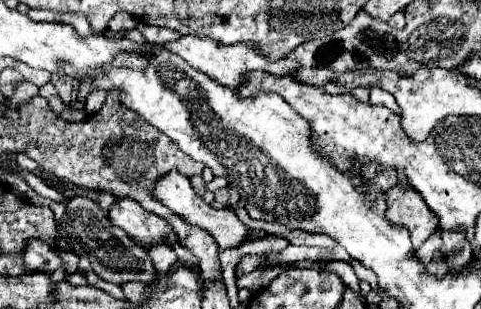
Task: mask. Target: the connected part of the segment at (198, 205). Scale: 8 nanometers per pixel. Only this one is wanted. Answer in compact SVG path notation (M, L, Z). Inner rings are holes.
M170 171L170 173L164 175L160 181L156 181L154 187L152 187L152 195L154 195L158 201L162 201L170 211L174 211L176 215L180 215L184 221L188 221L188 223L192 223L192 225L196 225L196 227L206 229L206 231L214 237L214 241L216 241L220 247L224 247L224 249L236 249L236 247L240 247L244 241L250 239L250 229L238 219L238 215L236 215L232 209L228 209L228 207L216 209L216 207L212 207L212 205L206 205L206 203L194 193L194 189L192 189L192 185L190 185L190 179L184 177L184 175L180 175L178 171Z

